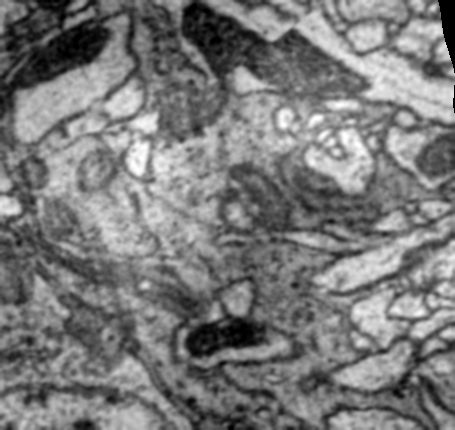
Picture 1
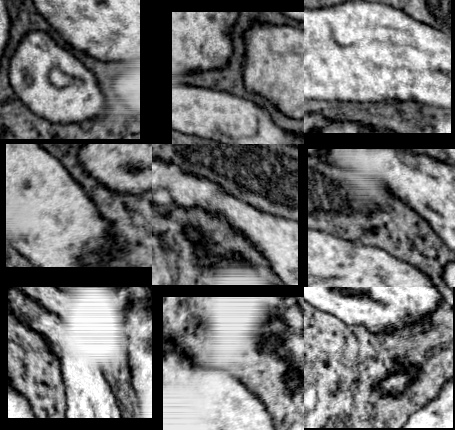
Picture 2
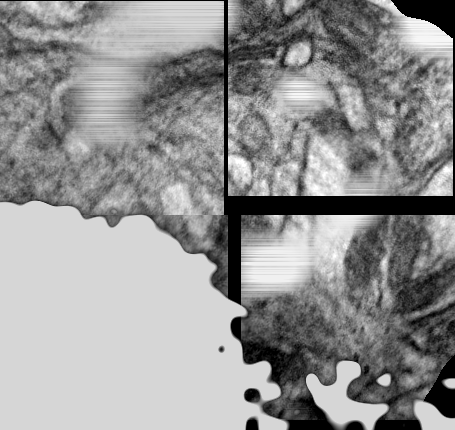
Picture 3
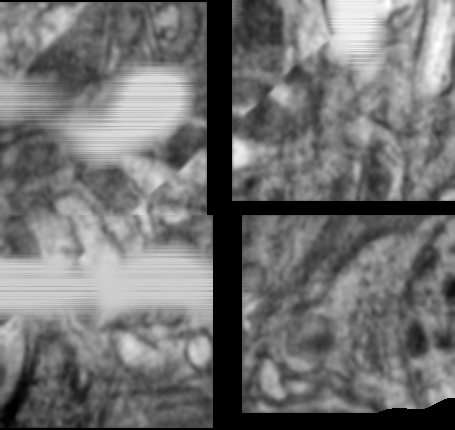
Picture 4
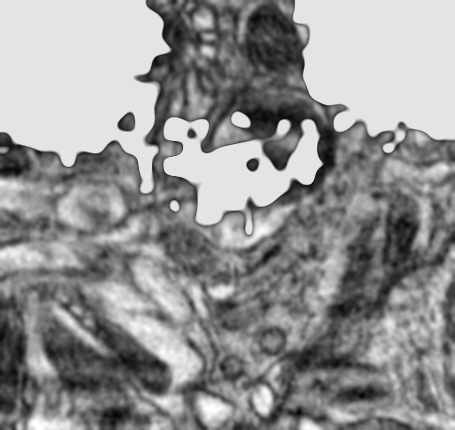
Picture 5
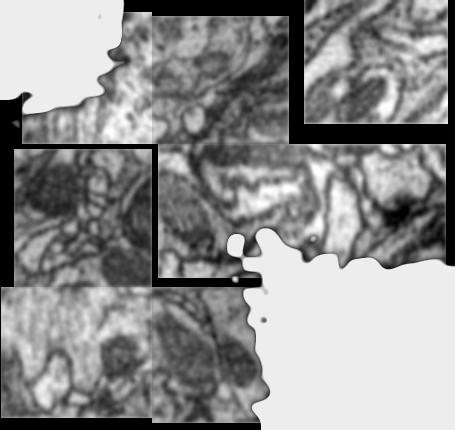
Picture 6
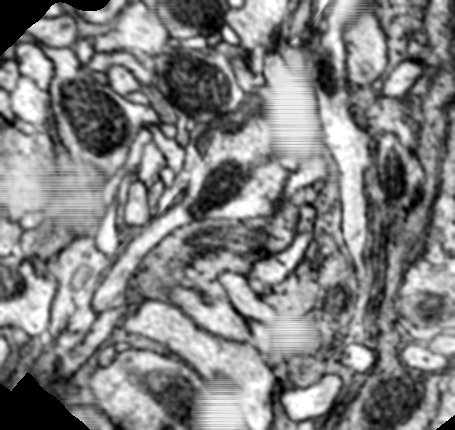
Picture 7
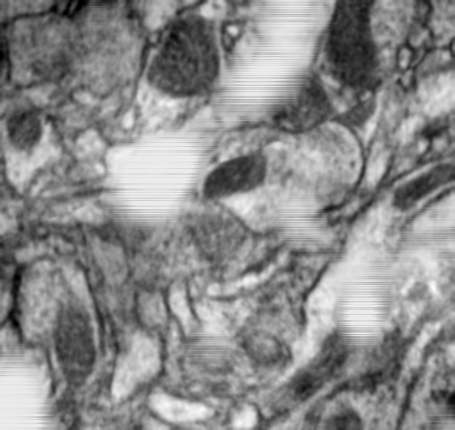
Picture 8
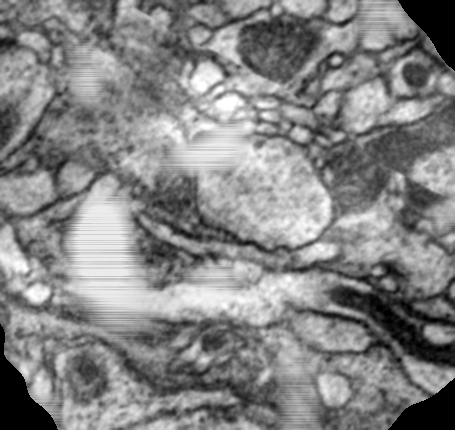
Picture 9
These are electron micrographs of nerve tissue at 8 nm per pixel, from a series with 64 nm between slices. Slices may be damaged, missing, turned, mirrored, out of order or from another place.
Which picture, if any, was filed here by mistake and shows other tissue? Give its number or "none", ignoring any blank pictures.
2

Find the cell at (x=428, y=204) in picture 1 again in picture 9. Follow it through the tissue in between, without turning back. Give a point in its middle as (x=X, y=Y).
(x=362, y=105)

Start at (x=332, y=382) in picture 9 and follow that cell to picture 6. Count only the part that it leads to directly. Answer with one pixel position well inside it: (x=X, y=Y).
(x=427, y=45)

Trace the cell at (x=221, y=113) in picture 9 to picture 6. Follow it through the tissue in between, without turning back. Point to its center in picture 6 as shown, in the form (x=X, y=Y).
(x=29, y=256)

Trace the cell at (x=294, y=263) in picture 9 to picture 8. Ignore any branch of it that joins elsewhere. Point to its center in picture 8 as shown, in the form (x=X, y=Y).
(x=377, y=165)

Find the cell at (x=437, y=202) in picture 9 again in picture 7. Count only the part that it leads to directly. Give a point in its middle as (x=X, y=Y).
(x=194, y=0)

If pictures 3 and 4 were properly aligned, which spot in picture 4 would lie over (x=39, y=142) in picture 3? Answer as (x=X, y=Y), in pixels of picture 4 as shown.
(x=390, y=105)

